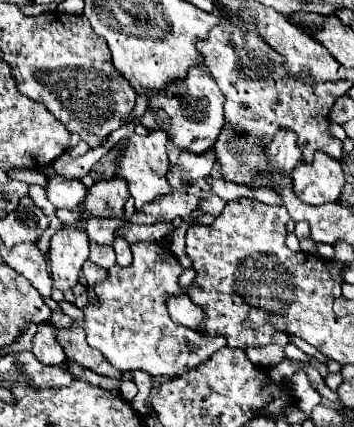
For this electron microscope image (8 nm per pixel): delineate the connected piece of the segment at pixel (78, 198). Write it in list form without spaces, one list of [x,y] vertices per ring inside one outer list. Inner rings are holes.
[[[62,175],[48,177],[46,197],[54,207],[76,209],[86,199],[86,187],[78,179],[64,179]]]

